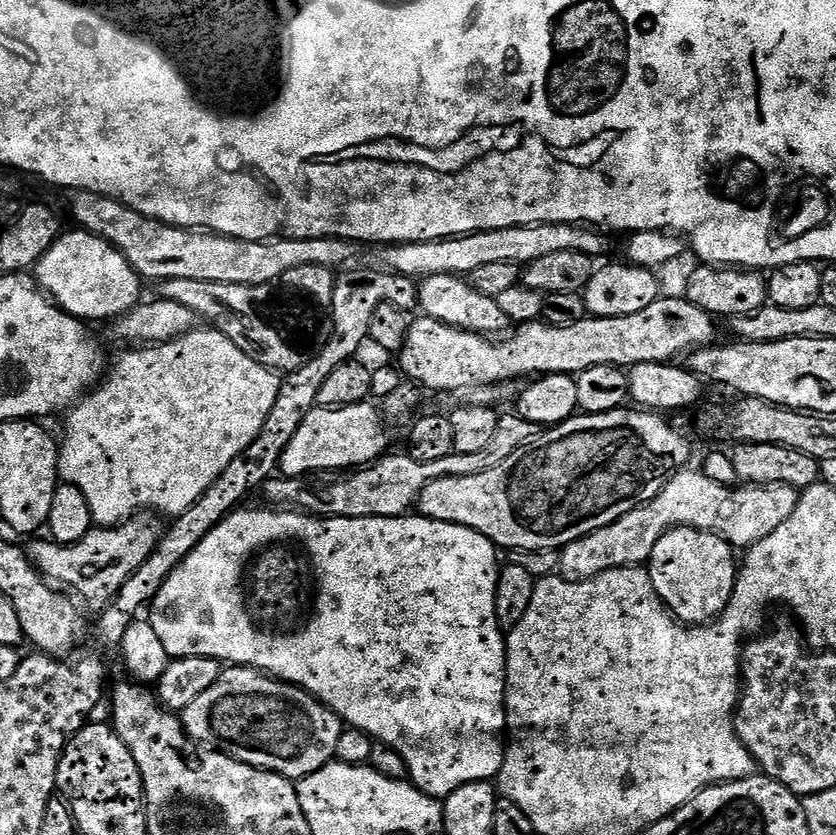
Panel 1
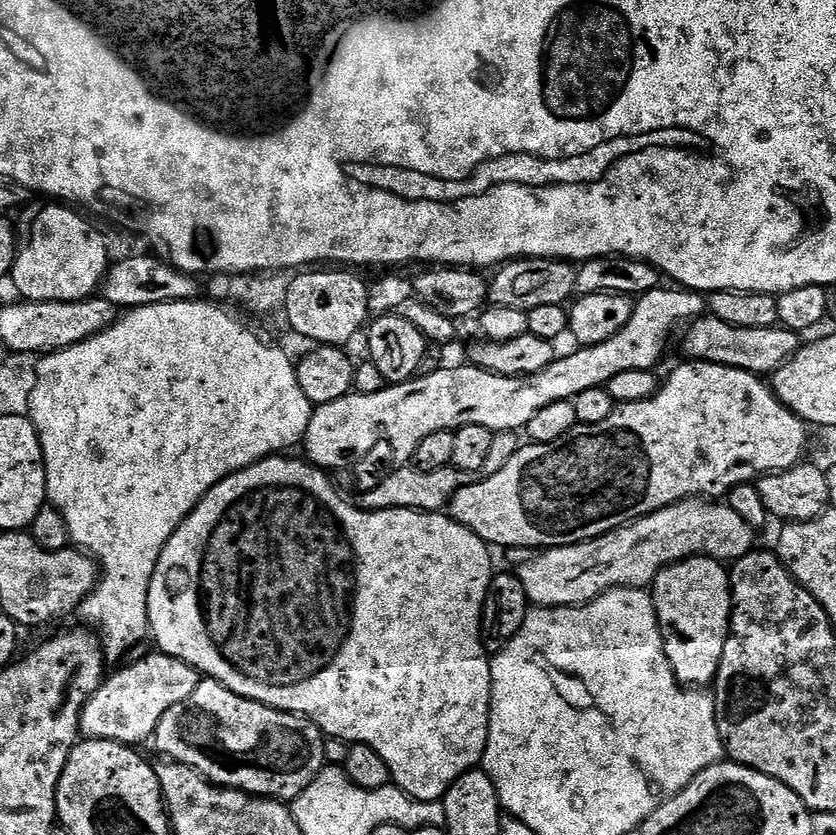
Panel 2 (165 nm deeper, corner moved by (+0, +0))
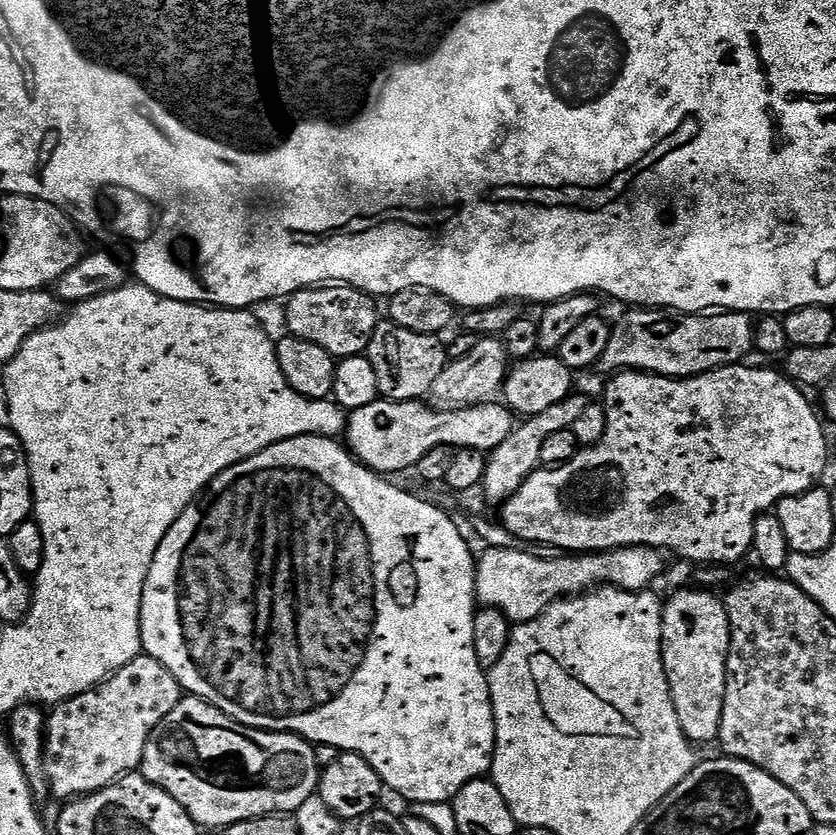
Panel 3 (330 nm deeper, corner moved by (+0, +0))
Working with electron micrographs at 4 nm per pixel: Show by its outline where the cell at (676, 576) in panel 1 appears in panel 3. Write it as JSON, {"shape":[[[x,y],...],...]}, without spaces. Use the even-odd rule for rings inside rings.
{"shape":[[[684,588],[662,604],[662,662],[682,730],[693,745],[717,739],[726,690],[726,662],[730,650],[730,622],[724,602],[715,591]]]}

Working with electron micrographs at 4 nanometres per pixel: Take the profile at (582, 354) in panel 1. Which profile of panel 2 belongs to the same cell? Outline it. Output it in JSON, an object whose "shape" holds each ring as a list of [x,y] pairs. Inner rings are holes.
{"shape":[[[705,314],[687,325],[684,352],[689,361],[721,364],[727,368],[746,370],[761,378],[778,371],[802,347],[802,336],[789,328],[777,326],[766,330],[749,330],[747,326],[730,326],[714,315]]]}

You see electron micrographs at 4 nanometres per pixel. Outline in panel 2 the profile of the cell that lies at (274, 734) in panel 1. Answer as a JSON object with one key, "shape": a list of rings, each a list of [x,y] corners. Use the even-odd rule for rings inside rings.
{"shape":[[[207,678],[201,679],[200,685],[194,690],[194,694],[184,705],[179,704],[170,710],[166,710],[166,714],[162,714],[162,722],[158,722],[156,727],[156,735],[154,737],[154,745],[161,752],[161,757],[167,758],[169,761],[177,764],[185,764],[190,766],[203,776],[205,780],[212,784],[218,784],[221,788],[234,788],[237,792],[249,792],[251,796],[267,796],[281,802],[291,802],[296,799],[298,794],[302,794],[302,790],[306,790],[306,786],[310,786],[310,782],[314,782],[316,775],[326,766],[324,759],[324,741],[326,737],[320,731],[320,727],[307,720],[305,716],[298,716],[294,712],[283,712],[277,708],[266,706],[262,702],[254,702],[250,698],[242,698],[238,694],[234,694],[234,690],[230,690],[226,686],[222,686],[216,680]]]}

